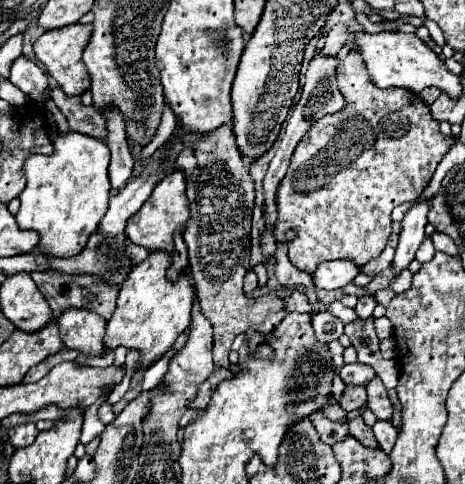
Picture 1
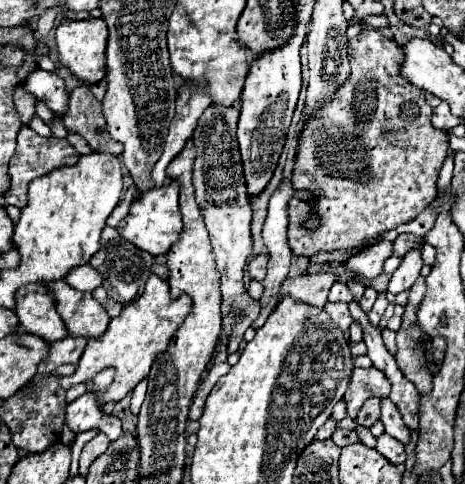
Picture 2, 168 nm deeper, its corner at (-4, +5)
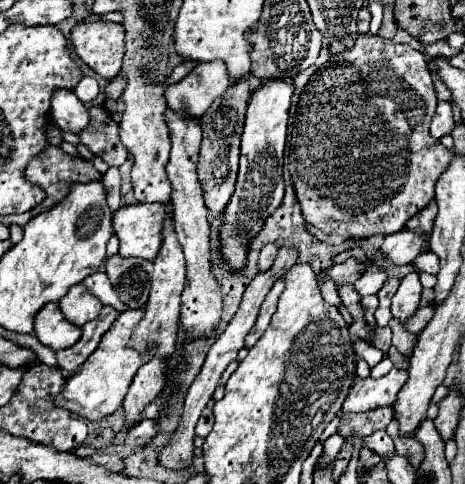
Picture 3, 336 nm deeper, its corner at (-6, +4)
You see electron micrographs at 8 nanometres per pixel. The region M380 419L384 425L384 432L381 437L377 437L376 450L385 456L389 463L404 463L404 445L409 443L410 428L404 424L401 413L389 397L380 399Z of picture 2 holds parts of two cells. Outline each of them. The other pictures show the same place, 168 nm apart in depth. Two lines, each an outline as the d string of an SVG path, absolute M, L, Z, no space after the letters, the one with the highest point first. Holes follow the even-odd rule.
M389 397L380 399L380 419L384 425L384 432L397 438L402 444L408 445L410 428L404 424L401 413Z
M383 432L381 437L377 437L376 450L385 456L386 460L392 464L402 464L405 462L406 454L404 444L397 438L393 438L387 432Z

